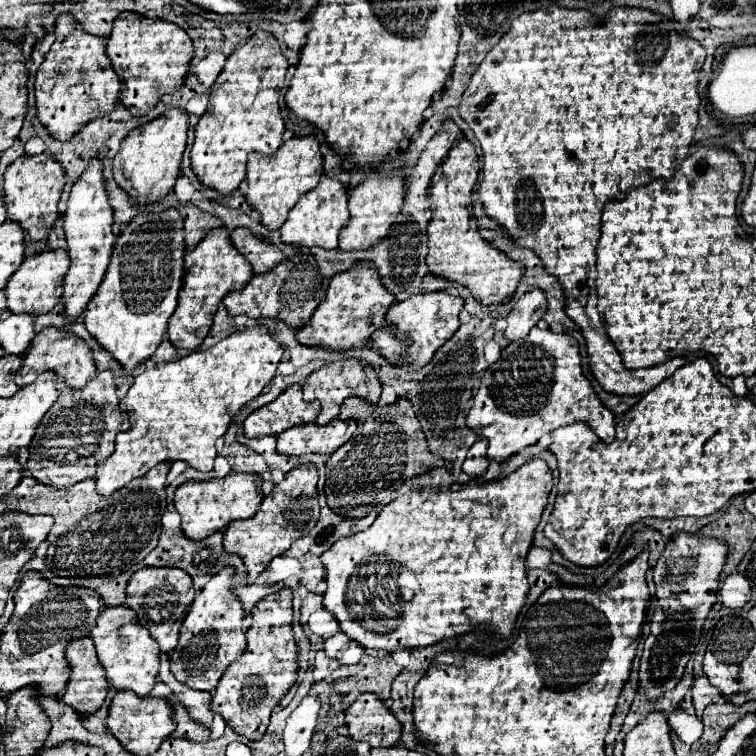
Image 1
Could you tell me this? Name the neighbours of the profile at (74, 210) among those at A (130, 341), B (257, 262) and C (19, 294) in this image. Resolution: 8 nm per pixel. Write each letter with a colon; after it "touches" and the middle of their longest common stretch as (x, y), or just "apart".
A: touches (102, 279)
B: apart
C: touches (66, 273)

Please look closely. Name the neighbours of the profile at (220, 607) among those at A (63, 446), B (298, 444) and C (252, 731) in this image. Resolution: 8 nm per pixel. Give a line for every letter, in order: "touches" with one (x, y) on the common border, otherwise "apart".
A: apart
B: apart
C: touches (233, 661)

